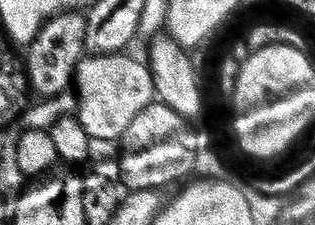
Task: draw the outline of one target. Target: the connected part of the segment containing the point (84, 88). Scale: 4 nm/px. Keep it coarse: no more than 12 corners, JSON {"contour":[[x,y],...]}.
{"contour":[[82,60],[76,90],[90,138],[118,142],[155,103],[149,63]]}

